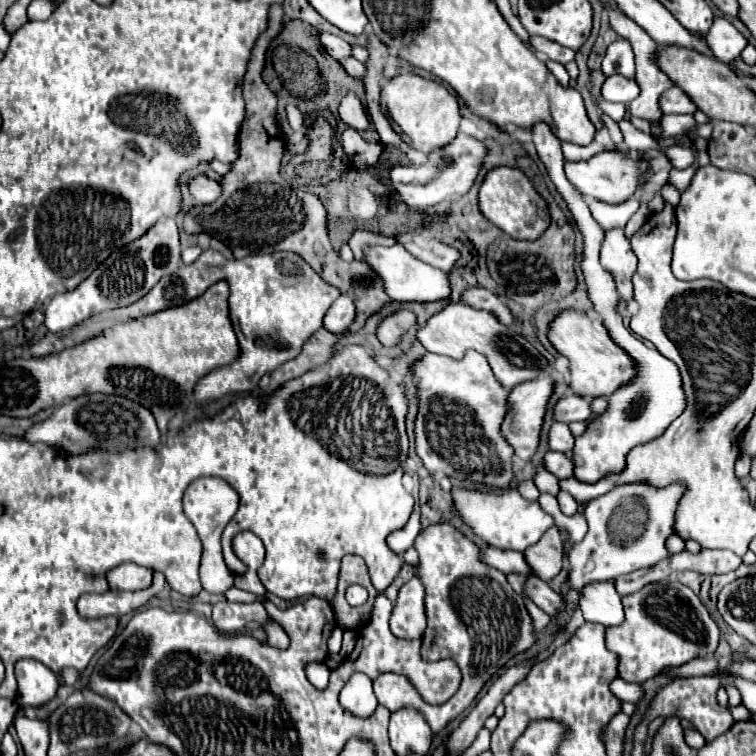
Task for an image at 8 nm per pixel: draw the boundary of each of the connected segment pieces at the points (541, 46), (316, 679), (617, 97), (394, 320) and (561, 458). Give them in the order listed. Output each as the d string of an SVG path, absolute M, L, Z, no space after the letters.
M530 36L528 44L540 58L548 58L548 60L554 60L554 62L560 62L560 64L568 64L570 60L574 60L574 52L570 48L564 48L556 42L544 40L540 36Z
M310 662L306 664L304 668L308 680L312 686L316 686L318 690L324 690L328 686L328 676L330 676L330 670L326 664L320 664L320 662Z
M610 76L602 84L602 96L608 98L610 102L622 102L630 104L638 96L640 88L636 80L628 80L624 76Z
M398 308L394 310L390 316L386 316L380 324L378 324L378 330L376 330L376 336L378 340L384 344L384 346L396 346L402 338L402 334L412 328L416 322L414 314L410 314L406 308Z
M546 452L542 466L548 472L552 472L556 478L570 478L570 476L574 476L572 460L566 454L562 454L562 452Z

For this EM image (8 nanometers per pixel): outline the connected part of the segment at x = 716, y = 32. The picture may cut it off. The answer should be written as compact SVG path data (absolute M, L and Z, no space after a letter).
M716 16L714 24L712 24L710 32L708 32L706 44L712 50L714 58L718 58L720 62L730 64L732 60L736 60L740 56L740 52L748 44L748 40L726 18Z

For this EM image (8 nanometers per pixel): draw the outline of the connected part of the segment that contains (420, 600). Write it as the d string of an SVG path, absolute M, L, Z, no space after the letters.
M412 578L404 588L400 588L398 600L390 616L390 632L404 640L422 638L426 628L426 608L424 608L424 586L418 578Z

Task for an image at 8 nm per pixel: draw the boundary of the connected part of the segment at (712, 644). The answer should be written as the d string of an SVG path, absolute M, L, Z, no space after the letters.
M656 582L622 600L626 620L620 626L606 628L606 648L618 654L620 678L644 682L656 676L664 666L680 666L692 658L712 656L718 648L720 628L710 618L702 600L692 588L672 582Z

